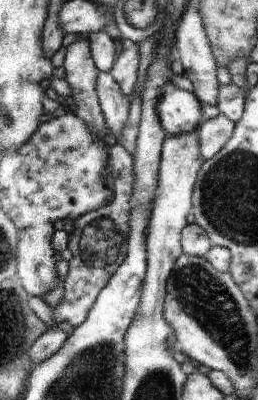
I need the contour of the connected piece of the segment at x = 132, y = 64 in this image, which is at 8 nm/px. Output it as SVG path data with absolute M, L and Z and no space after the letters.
M126 43L115 58L115 63L109 73L117 80L125 97L129 97L135 91L135 83L139 77L139 46L138 44Z

